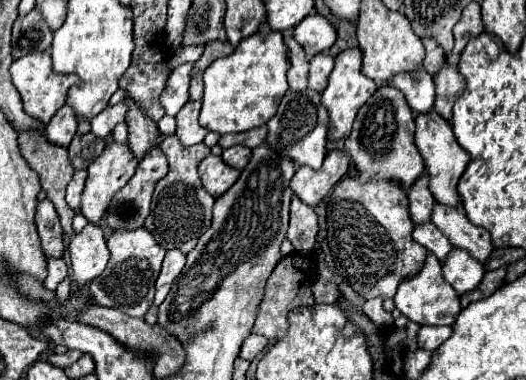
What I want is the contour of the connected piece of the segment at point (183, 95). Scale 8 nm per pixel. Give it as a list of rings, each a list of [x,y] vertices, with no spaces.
[[[183,63],[175,67],[167,79],[167,85],[159,97],[159,103],[163,105],[167,115],[177,115],[179,109],[189,101],[189,73],[193,65]]]

